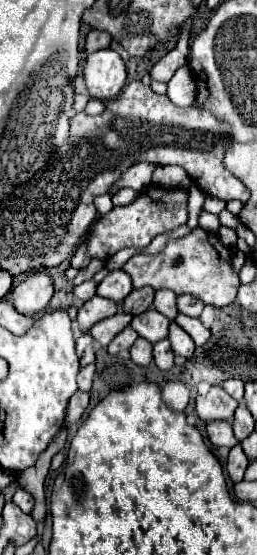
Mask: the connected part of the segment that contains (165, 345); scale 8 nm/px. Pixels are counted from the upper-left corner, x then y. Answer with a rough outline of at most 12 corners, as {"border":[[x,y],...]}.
{"border":[[169,339],[153,345],[153,361],[163,371],[173,367]]}

